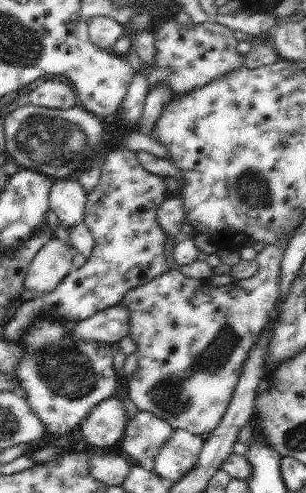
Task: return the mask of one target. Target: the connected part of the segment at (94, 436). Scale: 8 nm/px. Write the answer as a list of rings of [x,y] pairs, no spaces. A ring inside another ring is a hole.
[[[111,396],[89,412],[89,416],[79,426],[79,432],[85,444],[95,448],[111,448],[123,440],[127,422],[129,416],[125,414],[123,402],[117,396]]]

